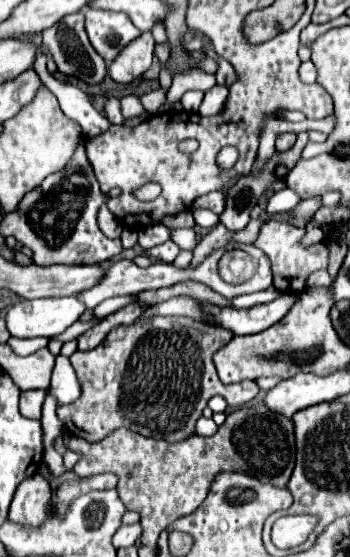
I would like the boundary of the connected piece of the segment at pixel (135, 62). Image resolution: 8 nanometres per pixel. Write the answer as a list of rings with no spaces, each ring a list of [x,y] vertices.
[[[150,32],[132,40],[108,66],[108,74],[118,84],[128,84],[140,78],[150,66],[154,58],[154,38]]]

